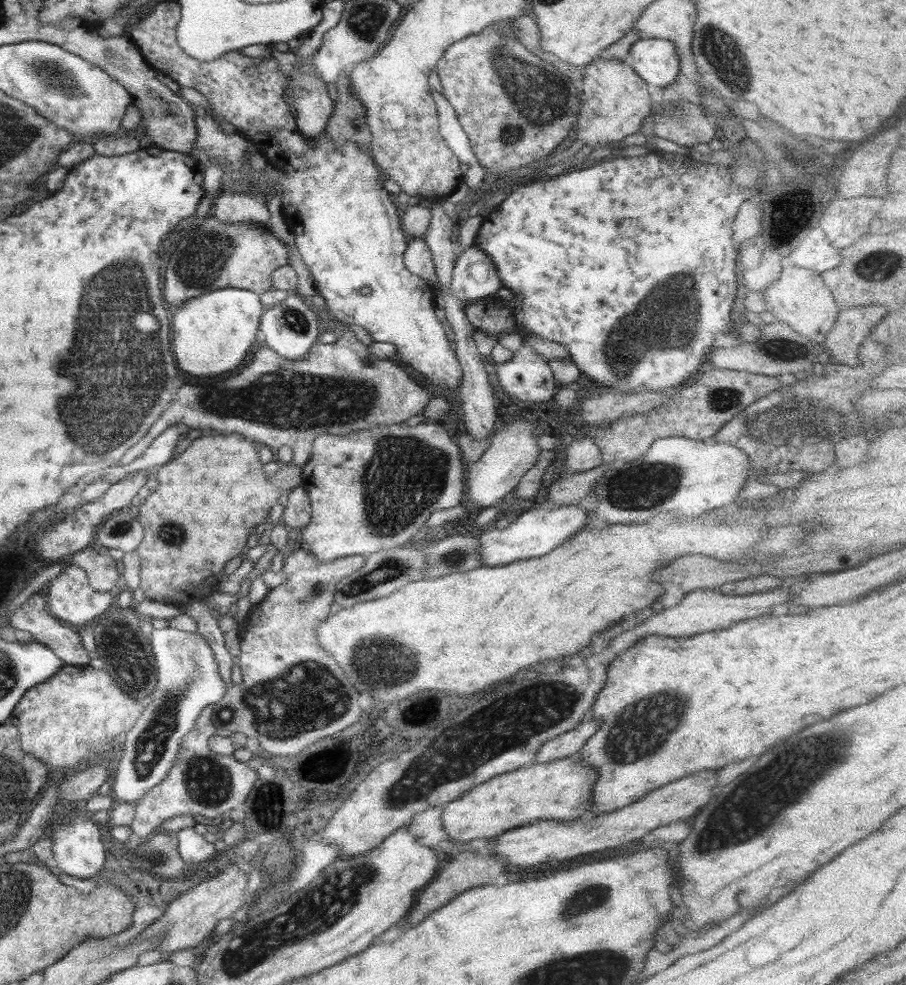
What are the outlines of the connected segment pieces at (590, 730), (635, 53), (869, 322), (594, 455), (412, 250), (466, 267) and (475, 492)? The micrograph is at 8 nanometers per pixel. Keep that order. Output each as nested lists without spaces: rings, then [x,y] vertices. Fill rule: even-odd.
[[[587,717],[576,728],[547,740],[538,749],[535,762],[544,763],[577,755],[599,726],[600,720]]]
[[[640,38],[630,49],[631,67],[649,85],[666,88],[680,75],[675,44],[661,38]]]
[[[854,306],[838,314],[836,324],[826,336],[826,350],[832,352],[832,360],[850,367],[860,367],[858,348],[872,328],[886,316],[884,306]]]
[[[583,437],[571,442],[566,447],[566,473],[593,470],[603,463],[598,445],[590,437]]]
[[[412,238],[404,253],[403,263],[406,268],[421,276],[430,287],[435,288],[438,282],[437,274],[435,273],[435,264],[429,246],[422,238]]]
[[[476,245],[457,255],[450,288],[465,308],[477,300],[493,296],[503,287],[491,256]]]
[[[526,418],[514,420],[512,424],[508,424],[508,428],[494,434],[490,438],[490,446],[482,453],[480,460],[466,465],[464,498],[470,497],[474,504],[485,509],[501,504],[504,496],[512,493],[515,486],[518,486],[524,473],[537,463],[541,451],[537,443],[540,432],[536,424],[528,422]]]

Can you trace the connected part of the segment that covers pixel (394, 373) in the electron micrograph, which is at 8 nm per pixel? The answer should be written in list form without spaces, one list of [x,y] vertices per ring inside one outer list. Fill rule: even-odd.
[[[346,331],[339,333],[334,344],[316,342],[301,360],[286,360],[268,346],[262,346],[248,368],[242,368],[238,374],[226,380],[218,380],[214,384],[212,380],[208,380],[198,386],[184,384],[176,392],[174,403],[154,421],[150,430],[126,451],[116,466],[124,467],[142,456],[158,434],[179,422],[189,428],[211,428],[214,434],[226,435],[236,432],[250,438],[250,441],[266,444],[273,451],[288,446],[293,452],[291,462],[295,466],[304,467],[310,460],[314,438],[320,434],[342,436],[373,426],[402,423],[414,415],[421,414],[434,395],[433,390],[424,382],[424,378],[403,364],[398,364],[394,359],[371,356],[368,348],[355,338],[353,333]]]

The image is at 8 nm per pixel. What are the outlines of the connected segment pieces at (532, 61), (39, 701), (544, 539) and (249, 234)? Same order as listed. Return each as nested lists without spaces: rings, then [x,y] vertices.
[[[508,20],[485,27],[478,35],[470,35],[444,51],[435,65],[439,74],[444,98],[460,116],[460,125],[468,135],[472,152],[481,167],[503,179],[515,170],[532,162],[547,159],[562,140],[576,126],[582,100],[579,85],[551,62],[532,54],[517,36],[507,35]]]
[[[62,665],[62,668],[42,684],[29,688],[22,700],[12,711],[10,720],[6,724],[14,724],[19,730],[21,747],[24,752],[36,756],[38,760],[52,764],[52,770],[78,771],[88,765],[94,765],[108,760],[114,763],[118,752],[114,752],[116,744],[114,738],[122,738],[135,724],[137,717],[144,710],[144,704],[133,701],[128,694],[124,694],[108,671],[96,669],[88,665]]]
[[[555,505],[532,508],[518,520],[511,520],[508,527],[499,530],[488,528],[479,538],[479,555],[483,565],[493,567],[512,564],[515,560],[538,558],[562,546],[570,536],[590,527],[589,510],[580,505]]]
[[[211,213],[200,222],[198,228],[190,230],[182,238],[176,252],[168,260],[168,266],[164,270],[164,298],[168,304],[180,306],[184,300],[221,288],[242,288],[261,295],[272,289],[271,274],[278,267],[286,265],[287,260],[288,248],[273,232],[265,228],[264,223],[258,226],[254,222],[222,222]]]

